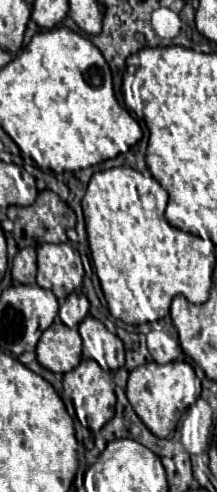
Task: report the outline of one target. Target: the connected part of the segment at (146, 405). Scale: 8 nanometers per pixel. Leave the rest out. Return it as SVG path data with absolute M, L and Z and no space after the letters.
M172 361L166 365L146 363L130 373L126 395L142 423L156 437L168 437L176 429L180 415L200 397L200 379L186 361Z

